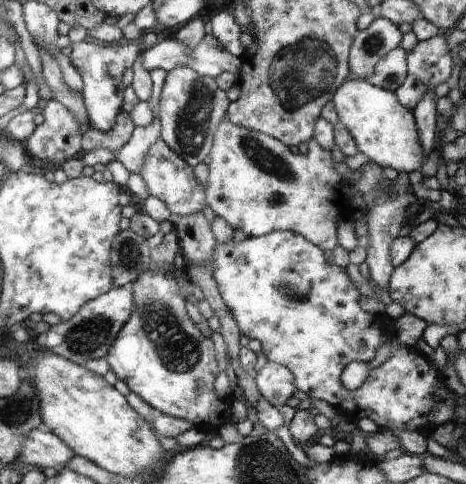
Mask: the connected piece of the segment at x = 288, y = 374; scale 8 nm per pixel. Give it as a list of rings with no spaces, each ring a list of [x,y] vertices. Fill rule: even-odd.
[[[268,361],[253,375],[261,397],[273,406],[285,404],[297,391],[292,372],[276,362]]]

